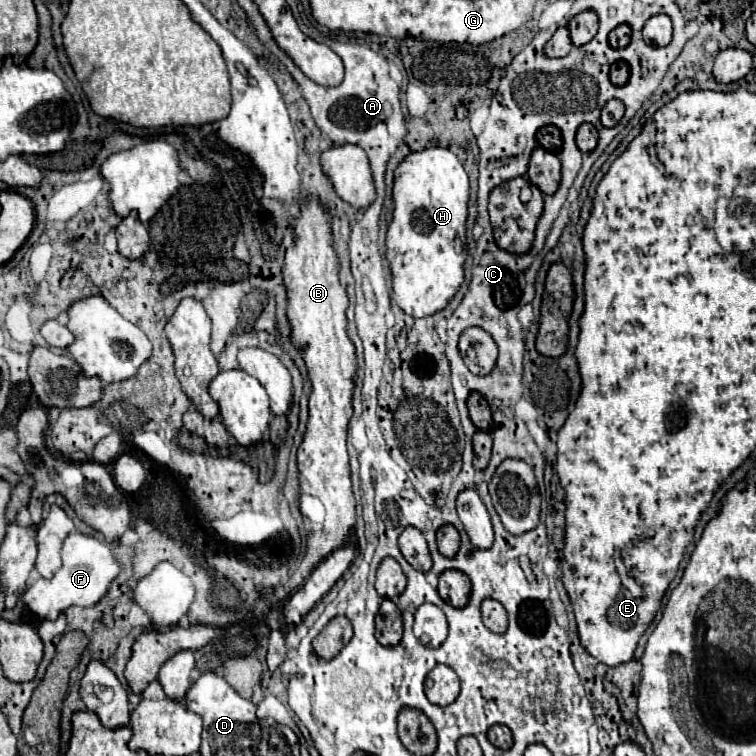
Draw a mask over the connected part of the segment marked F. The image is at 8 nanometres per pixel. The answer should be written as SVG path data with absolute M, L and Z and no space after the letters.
M71 532L61 548L63 566L51 578L37 578L23 594L23 604L37 616L55 620L69 606L95 606L107 592L111 580L119 574L121 566L113 558L109 546L100 538L85 536L81 532Z

